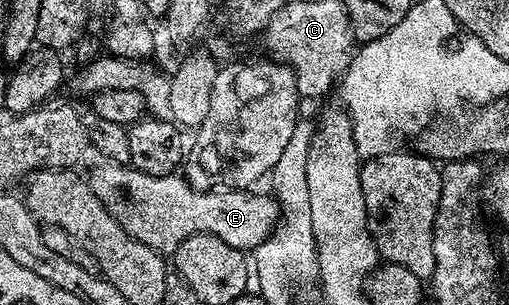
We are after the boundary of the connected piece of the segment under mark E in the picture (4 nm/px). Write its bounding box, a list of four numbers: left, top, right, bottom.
[87,163,281,256]

